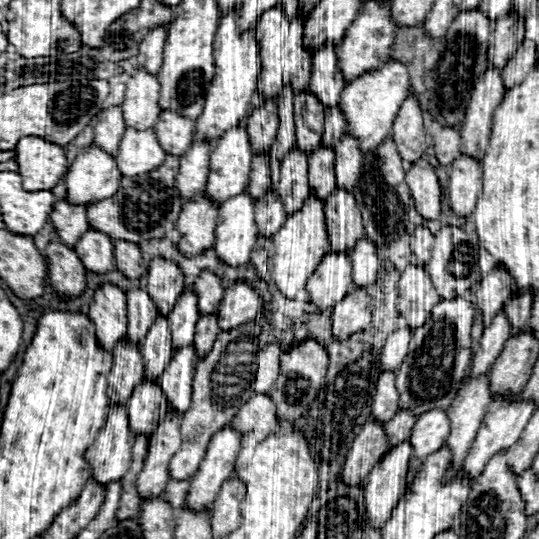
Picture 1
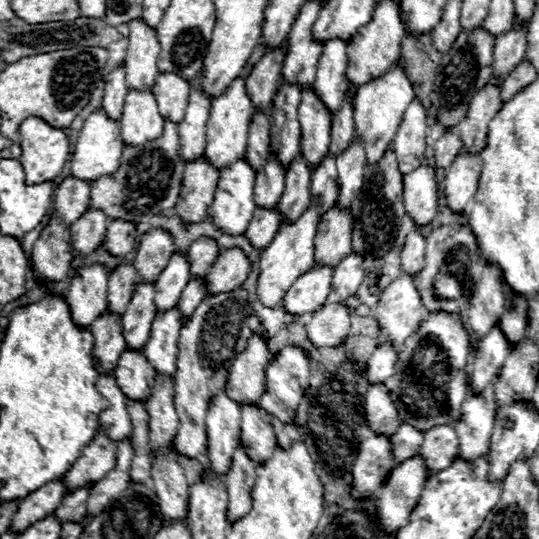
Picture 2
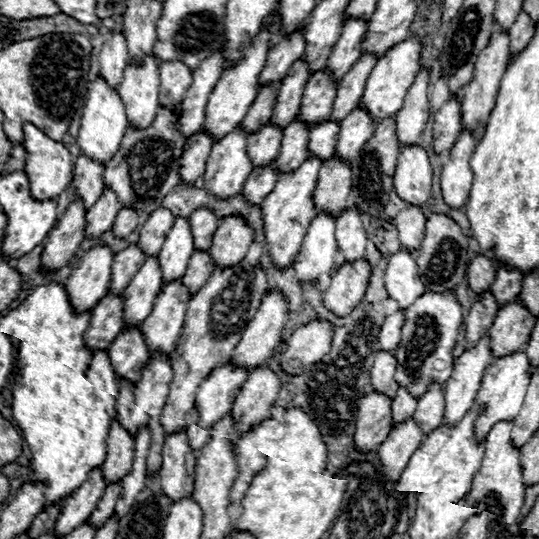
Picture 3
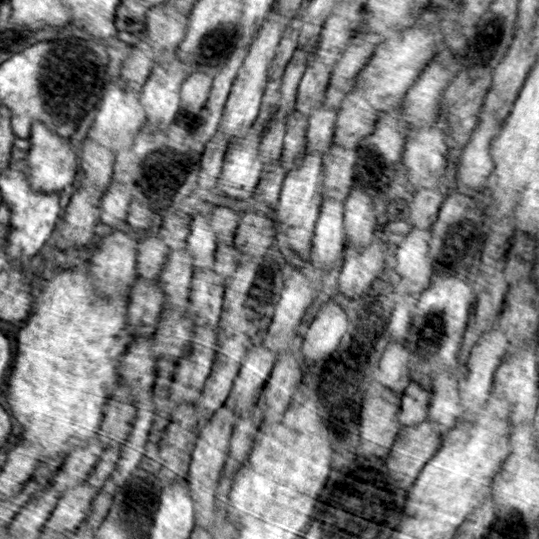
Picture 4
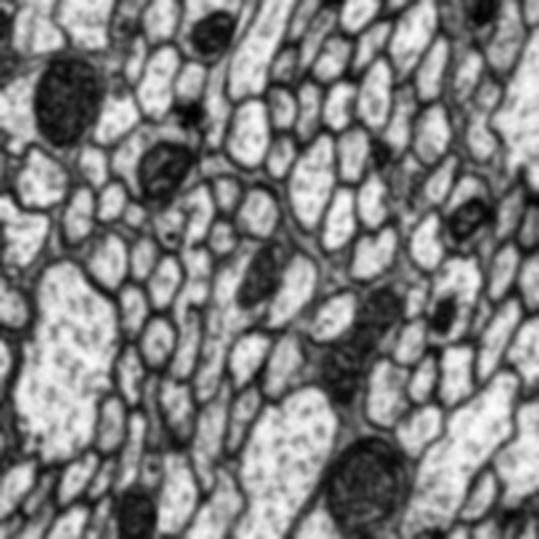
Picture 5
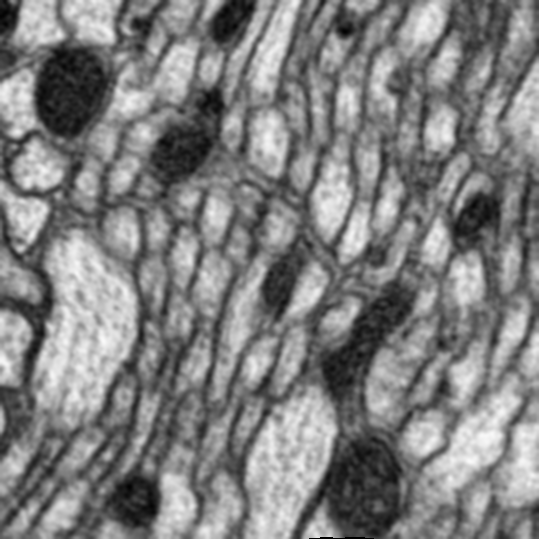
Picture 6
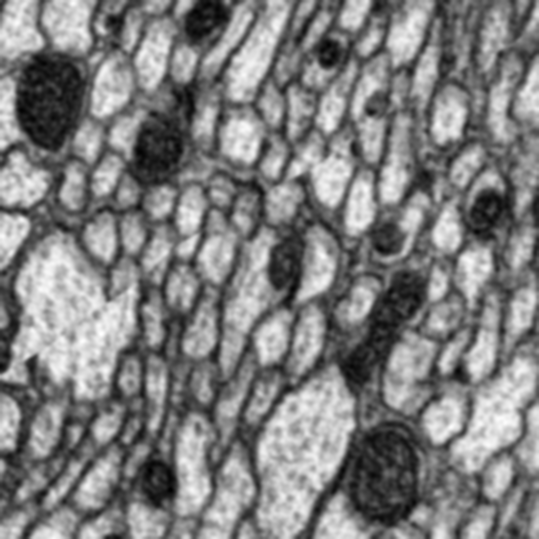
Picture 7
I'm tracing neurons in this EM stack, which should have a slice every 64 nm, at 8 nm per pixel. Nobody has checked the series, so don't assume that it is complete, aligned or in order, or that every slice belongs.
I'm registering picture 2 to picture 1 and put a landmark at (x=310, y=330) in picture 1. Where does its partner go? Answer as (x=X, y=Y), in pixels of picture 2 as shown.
(x=282, y=345)

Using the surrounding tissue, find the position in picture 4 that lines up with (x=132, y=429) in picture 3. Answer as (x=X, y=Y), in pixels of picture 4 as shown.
(x=131, y=415)

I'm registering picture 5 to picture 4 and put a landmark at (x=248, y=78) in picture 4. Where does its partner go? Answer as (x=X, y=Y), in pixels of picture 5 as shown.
(x=249, y=50)

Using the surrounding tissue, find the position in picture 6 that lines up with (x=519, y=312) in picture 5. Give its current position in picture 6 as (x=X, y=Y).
(x=527, y=326)

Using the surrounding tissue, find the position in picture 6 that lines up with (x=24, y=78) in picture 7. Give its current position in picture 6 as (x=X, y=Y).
(x=42, y=70)

